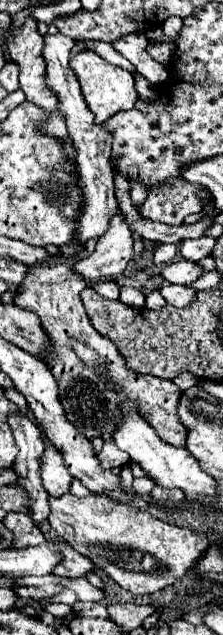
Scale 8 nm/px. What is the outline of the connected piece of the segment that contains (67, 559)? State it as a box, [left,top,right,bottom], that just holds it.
[48,541,94,577]

